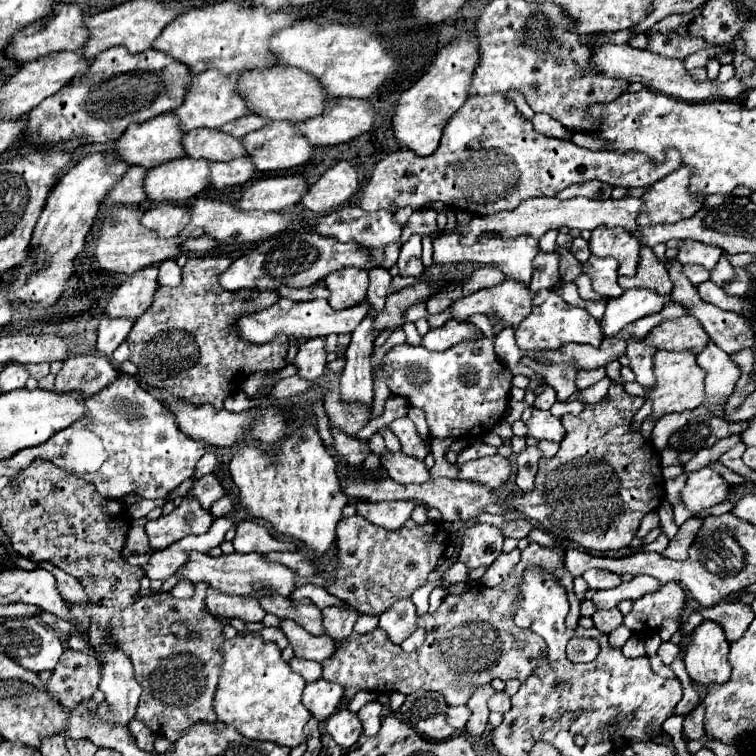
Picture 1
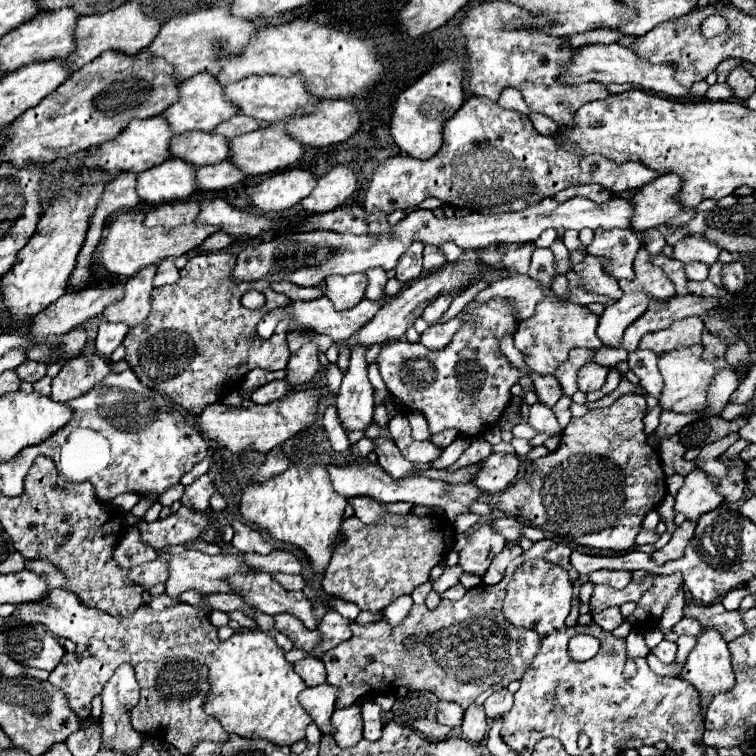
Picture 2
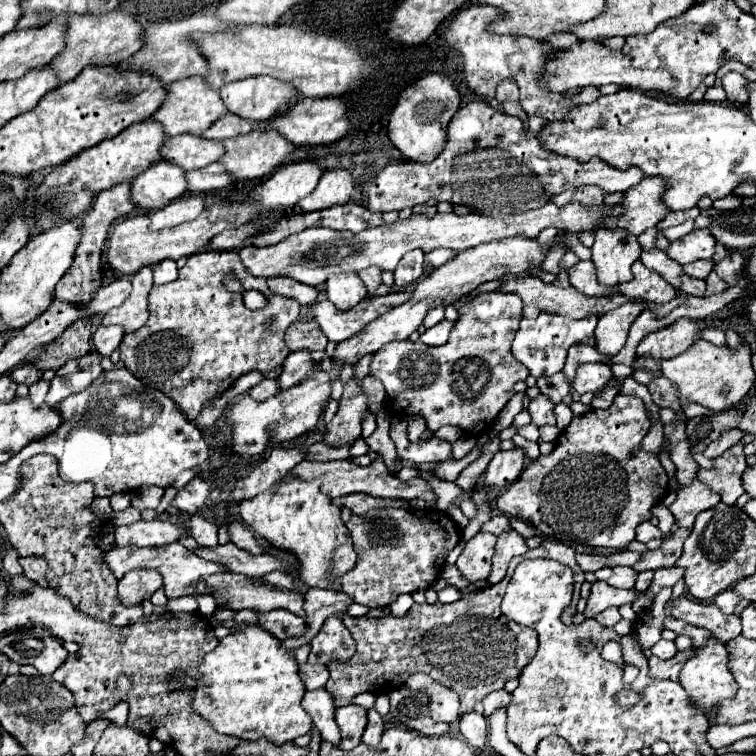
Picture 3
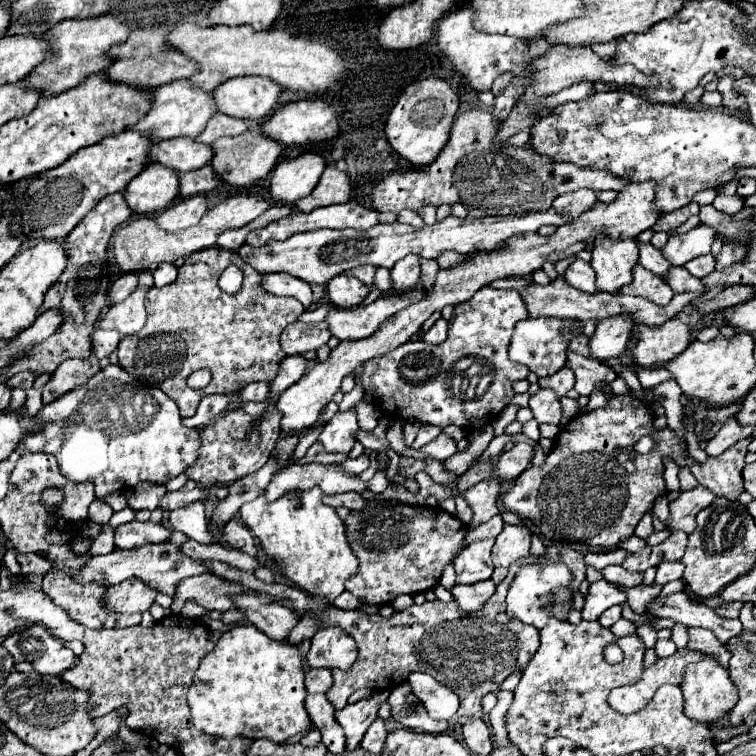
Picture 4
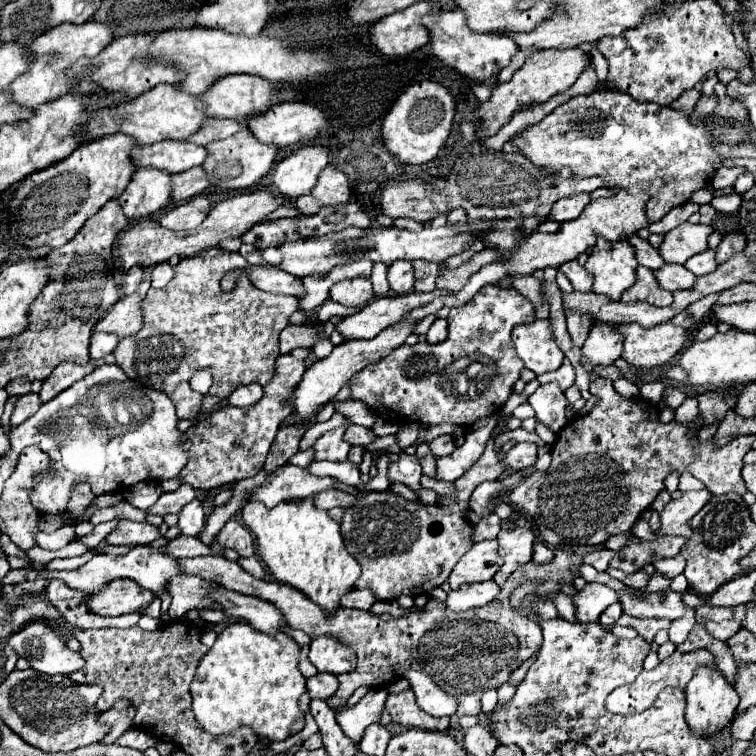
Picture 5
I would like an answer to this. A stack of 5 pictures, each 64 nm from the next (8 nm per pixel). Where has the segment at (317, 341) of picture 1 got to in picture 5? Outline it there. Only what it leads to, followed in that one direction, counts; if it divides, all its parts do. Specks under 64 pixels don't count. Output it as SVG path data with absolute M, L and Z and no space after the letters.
M290 354L280 356L276 362L276 374L270 380L270 384L264 386L264 396L256 406L222 406L210 416L196 418L194 426L186 432L188 438L192 438L188 466L184 466L178 478L200 490L212 490L232 484L234 480L250 478L252 474L260 472L268 456L268 450L276 438L276 432L280 430L284 418L288 418L288 410L284 410L282 400L288 398L288 394L292 394L292 386L300 382L304 370L306 364L302 360L296 360Z

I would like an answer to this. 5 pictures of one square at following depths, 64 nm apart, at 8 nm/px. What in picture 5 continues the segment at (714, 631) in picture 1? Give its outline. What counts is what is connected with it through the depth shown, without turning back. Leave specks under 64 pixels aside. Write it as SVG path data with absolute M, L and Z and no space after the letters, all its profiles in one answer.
M710 666L696 668L692 682L688 682L688 686L684 688L684 694L688 702L686 704L686 722L694 732L710 736L710 734L716 734L720 728L724 728L728 722L732 722L732 714L738 706L738 694L720 670L710 668Z

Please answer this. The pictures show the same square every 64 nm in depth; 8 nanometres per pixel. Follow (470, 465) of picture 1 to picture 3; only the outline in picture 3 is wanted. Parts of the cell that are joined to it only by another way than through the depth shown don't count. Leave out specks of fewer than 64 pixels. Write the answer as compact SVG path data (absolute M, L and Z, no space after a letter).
M514 448L508 452L496 452L482 476L482 484L486 488L510 486L520 476L524 462L526 462L526 458L520 448Z

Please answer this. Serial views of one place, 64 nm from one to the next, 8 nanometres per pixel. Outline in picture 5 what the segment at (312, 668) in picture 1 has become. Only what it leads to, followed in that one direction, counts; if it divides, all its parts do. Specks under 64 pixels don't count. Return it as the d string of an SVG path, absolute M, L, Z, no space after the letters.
M318 672L316 676L308 678L306 680L306 688L308 688L308 694L310 698L328 698L336 692L338 688L338 680L334 674L328 674L328 672Z

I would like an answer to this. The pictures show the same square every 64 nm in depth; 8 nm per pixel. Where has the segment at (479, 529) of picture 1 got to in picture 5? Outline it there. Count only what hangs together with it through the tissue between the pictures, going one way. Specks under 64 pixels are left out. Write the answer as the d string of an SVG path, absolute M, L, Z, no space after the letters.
M484 540L470 546L470 550L458 560L450 574L450 586L458 588L460 584L474 584L492 580L500 568L500 556L496 552L496 540Z

